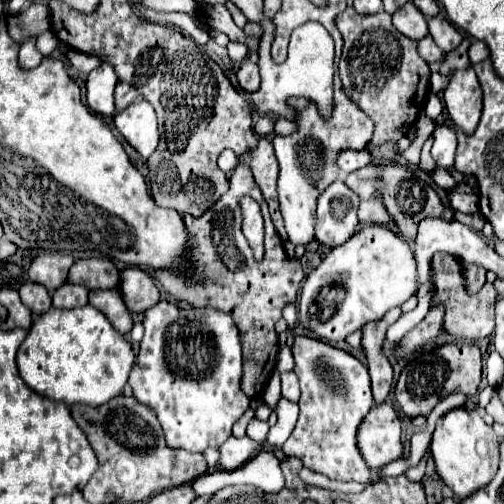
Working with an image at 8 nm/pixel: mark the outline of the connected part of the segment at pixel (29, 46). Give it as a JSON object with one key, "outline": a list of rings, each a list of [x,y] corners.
{"outline":[[[35,39],[21,45],[21,49],[19,49],[19,67],[21,69],[33,69],[41,63],[41,59],[43,59],[43,55],[35,49]]]}

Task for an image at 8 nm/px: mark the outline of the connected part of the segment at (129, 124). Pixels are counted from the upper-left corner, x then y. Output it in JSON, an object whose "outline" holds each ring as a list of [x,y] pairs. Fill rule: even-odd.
{"outline":[[[135,101],[127,109],[117,111],[113,117],[117,131],[127,139],[131,147],[137,149],[141,157],[149,157],[157,149],[157,115],[147,101]]]}

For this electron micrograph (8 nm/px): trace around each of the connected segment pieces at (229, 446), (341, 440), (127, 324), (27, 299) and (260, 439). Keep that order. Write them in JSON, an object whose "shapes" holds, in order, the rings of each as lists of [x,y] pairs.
{"shapes":[[[[231,437],[219,447],[219,469],[233,471],[243,463],[247,463],[249,459],[251,459],[251,441],[247,437],[243,439]]],[[[297,335],[293,341],[295,373],[301,383],[299,419],[291,437],[283,445],[287,457],[297,457],[305,467],[337,481],[369,483],[371,469],[359,457],[355,433],[359,421],[371,411],[373,397],[367,367],[343,349],[335,349],[319,339]]],[[[117,289],[91,291],[89,293],[89,305],[97,307],[121,335],[127,335],[131,331],[133,321],[131,321],[127,307],[123,305],[123,297]]],[[[31,281],[23,283],[19,287],[19,295],[21,295],[23,305],[27,305],[33,315],[41,315],[51,309],[51,295],[39,283],[31,283]]],[[[251,419],[249,425],[247,425],[247,437],[255,443],[265,443],[267,441],[267,431],[269,431],[269,425],[265,421]]]]}

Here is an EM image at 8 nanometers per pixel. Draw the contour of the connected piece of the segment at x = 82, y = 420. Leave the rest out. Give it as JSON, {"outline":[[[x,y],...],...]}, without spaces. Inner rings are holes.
{"outline":[[[119,395],[99,407],[71,405],[71,411],[99,461],[91,481],[83,487],[83,497],[91,503],[109,503],[113,497],[137,503],[165,489],[191,483],[207,471],[207,463],[201,453],[167,447],[155,413],[137,403],[135,397]]]}

